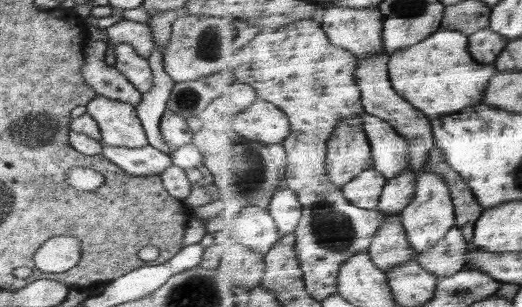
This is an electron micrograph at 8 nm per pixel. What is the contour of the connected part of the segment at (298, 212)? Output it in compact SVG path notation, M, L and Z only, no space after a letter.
M281 188L272 199L270 211L283 235L295 234L303 217L304 205L299 194L291 188Z

